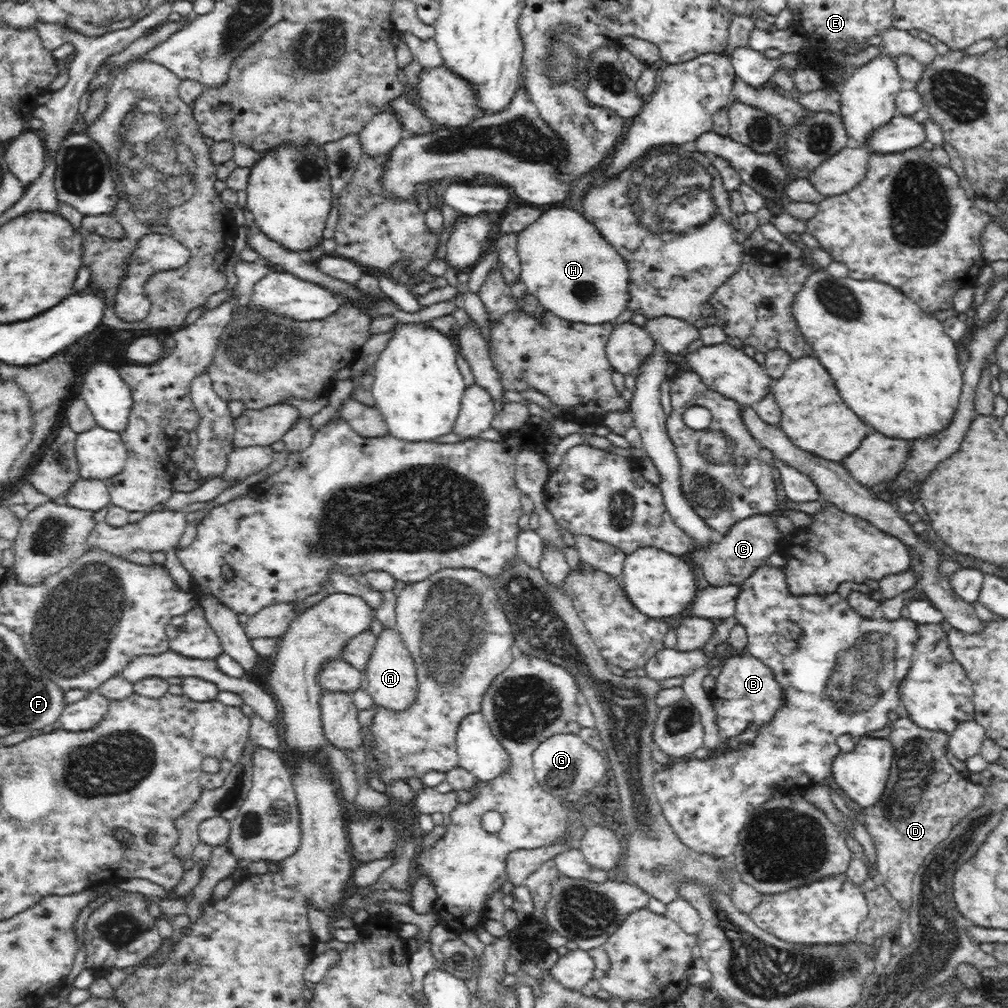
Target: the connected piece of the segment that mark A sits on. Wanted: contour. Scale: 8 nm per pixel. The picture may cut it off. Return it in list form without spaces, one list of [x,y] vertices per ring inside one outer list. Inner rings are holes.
[[[384,628],[380,637],[376,639],[375,647],[364,670],[368,678],[367,694],[373,700],[373,706],[390,709],[390,711],[405,711],[413,704],[419,686],[417,682],[417,668],[410,651],[402,643],[401,636],[395,628]]]

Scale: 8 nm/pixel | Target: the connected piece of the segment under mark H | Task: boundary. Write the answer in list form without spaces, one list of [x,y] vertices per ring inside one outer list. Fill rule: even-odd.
[[[552,208],[548,212],[543,212],[534,224],[531,224],[528,228],[522,229],[522,232],[516,234],[518,257],[521,264],[521,282],[526,285],[528,293],[542,304],[542,307],[562,318],[563,320],[570,321],[571,323],[583,323],[583,324],[605,324],[614,323],[614,321],[627,309],[630,300],[630,268],[626,265],[626,261],[618,254],[608,241],[598,232],[598,229],[582,214],[576,212],[576,210],[570,210],[570,208]]]

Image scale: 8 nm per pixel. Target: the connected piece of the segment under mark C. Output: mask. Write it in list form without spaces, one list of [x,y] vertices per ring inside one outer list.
[[[770,512],[742,519],[720,542],[710,543],[707,549],[695,552],[694,560],[702,568],[708,586],[740,585],[759,566],[766,565],[766,560],[777,551],[781,539],[782,532],[777,528],[776,517],[777,514]]]

